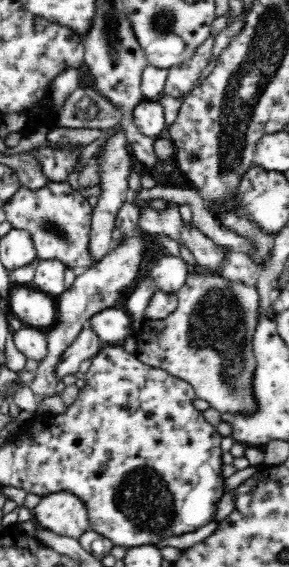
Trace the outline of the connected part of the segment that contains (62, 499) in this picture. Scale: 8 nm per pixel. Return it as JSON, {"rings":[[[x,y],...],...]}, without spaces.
{"rings":[[[67,490],[41,496],[33,516],[43,527],[75,538],[93,529],[83,500]]]}

